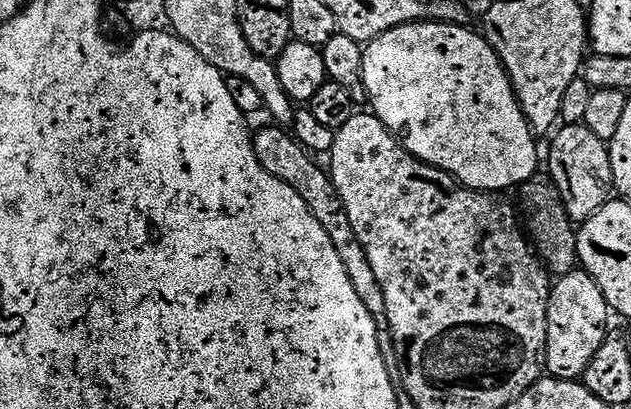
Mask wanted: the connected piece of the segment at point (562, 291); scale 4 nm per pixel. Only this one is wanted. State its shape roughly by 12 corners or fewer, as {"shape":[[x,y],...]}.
{"shape":[[587,271],[550,288],[545,370],[577,380],[612,312]]}

